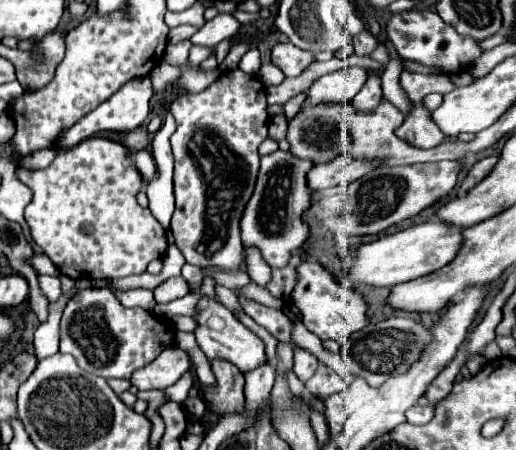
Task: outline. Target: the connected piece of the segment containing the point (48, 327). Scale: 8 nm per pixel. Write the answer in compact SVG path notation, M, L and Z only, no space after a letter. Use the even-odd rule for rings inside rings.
M62 300L50 304L50 316L44 324L38 326L34 334L34 346L38 360L52 356L58 352L58 328L60 328L60 316L62 316Z

